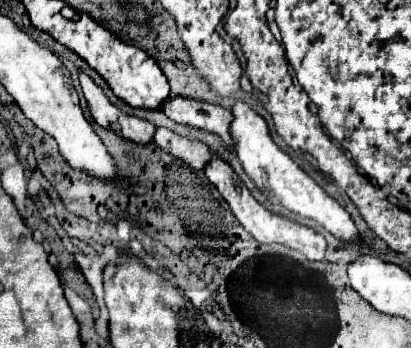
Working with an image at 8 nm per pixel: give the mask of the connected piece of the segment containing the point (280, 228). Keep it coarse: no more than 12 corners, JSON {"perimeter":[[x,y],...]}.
{"perimeter":[[227,162],[205,166],[235,218],[255,240],[323,260],[325,238],[269,212]]}

